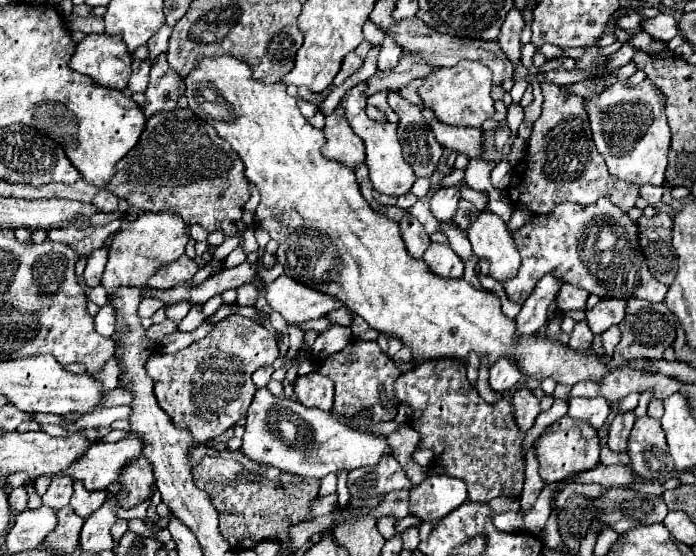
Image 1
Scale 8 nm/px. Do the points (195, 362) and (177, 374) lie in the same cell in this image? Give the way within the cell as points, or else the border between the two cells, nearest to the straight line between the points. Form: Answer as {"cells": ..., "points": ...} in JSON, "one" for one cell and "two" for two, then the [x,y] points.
{"cells":"one","points":[[189,373]]}

